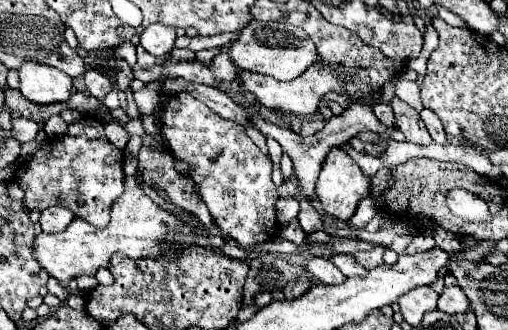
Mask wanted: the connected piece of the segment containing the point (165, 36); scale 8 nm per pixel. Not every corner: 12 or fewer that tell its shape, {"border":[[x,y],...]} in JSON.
{"border":[[150,24],[140,44],[156,58],[166,58],[174,48],[176,28]]}

